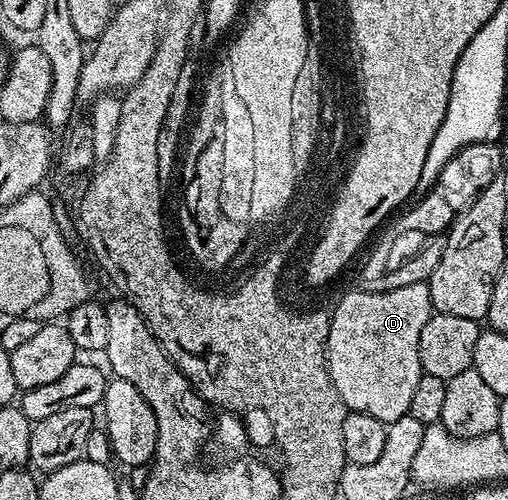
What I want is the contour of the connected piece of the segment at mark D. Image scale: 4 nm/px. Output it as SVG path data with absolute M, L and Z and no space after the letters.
M429 285L402 286L390 292L352 291L331 308L327 349L331 382L339 390L339 398L343 398L348 411L371 414L371 418L379 418L388 426L409 415L411 397L422 374L419 334L423 334L423 326L427 326L434 313Z

